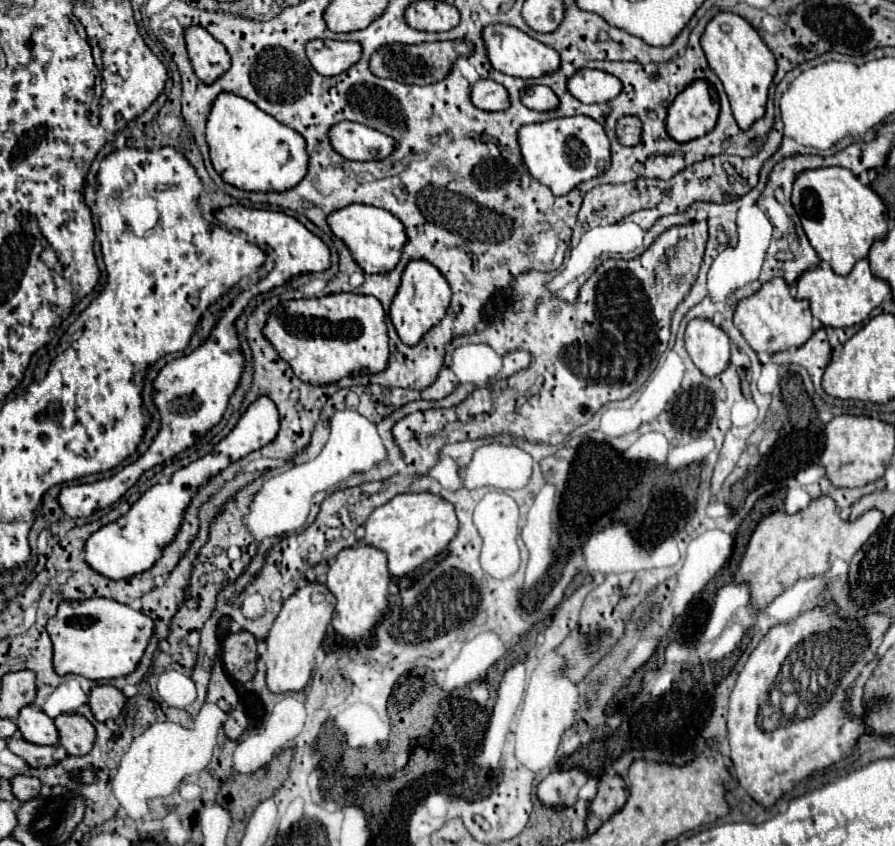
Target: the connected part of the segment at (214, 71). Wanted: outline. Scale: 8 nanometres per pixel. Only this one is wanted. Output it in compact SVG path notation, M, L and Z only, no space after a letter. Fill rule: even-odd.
M189 26L185 30L187 52L193 64L193 70L203 82L215 82L223 70L229 66L229 54L223 44L219 44L211 34L201 26Z

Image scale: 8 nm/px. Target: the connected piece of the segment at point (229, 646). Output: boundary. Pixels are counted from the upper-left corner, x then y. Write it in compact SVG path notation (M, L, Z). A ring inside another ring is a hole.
M235 632L229 634L223 642L223 666L227 674L245 684L247 680L253 678L257 670L257 646L255 646L255 636L251 632Z

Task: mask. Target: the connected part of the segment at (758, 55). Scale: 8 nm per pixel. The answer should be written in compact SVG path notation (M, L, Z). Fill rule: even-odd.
M717 12L701 36L701 46L705 50L709 68L719 76L731 102L733 116L741 130L747 130L755 118L765 114L769 84L775 74L775 56L759 36L759 32L739 14Z

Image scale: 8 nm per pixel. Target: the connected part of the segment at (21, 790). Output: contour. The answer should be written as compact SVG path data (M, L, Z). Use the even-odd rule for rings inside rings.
M19 774L19 776L15 776L11 780L11 788L13 788L15 798L25 802L25 800L31 800L31 798L39 796L41 782L39 782L39 778L33 778L33 776L27 776L27 774Z

